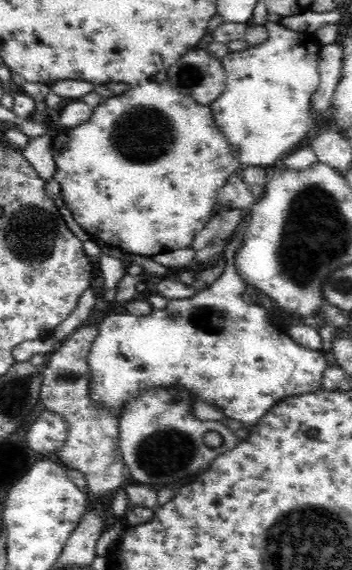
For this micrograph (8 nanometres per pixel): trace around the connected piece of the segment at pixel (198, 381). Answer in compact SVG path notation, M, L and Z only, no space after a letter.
M246 219L228 239L223 254L226 265L212 287L197 290L193 297L169 300L164 309L154 309L148 316L112 313L102 319L99 335L93 341L88 357L88 373L92 374L90 397L100 408L108 408L118 415L130 398L145 389L178 386L188 390L194 401L204 400L218 407L226 417L244 424L256 424L284 397L312 393L321 387L324 370L332 360L322 352L298 345L280 323L270 319L267 309L247 305L242 299L248 286L236 271L235 253L241 246L245 225Z

